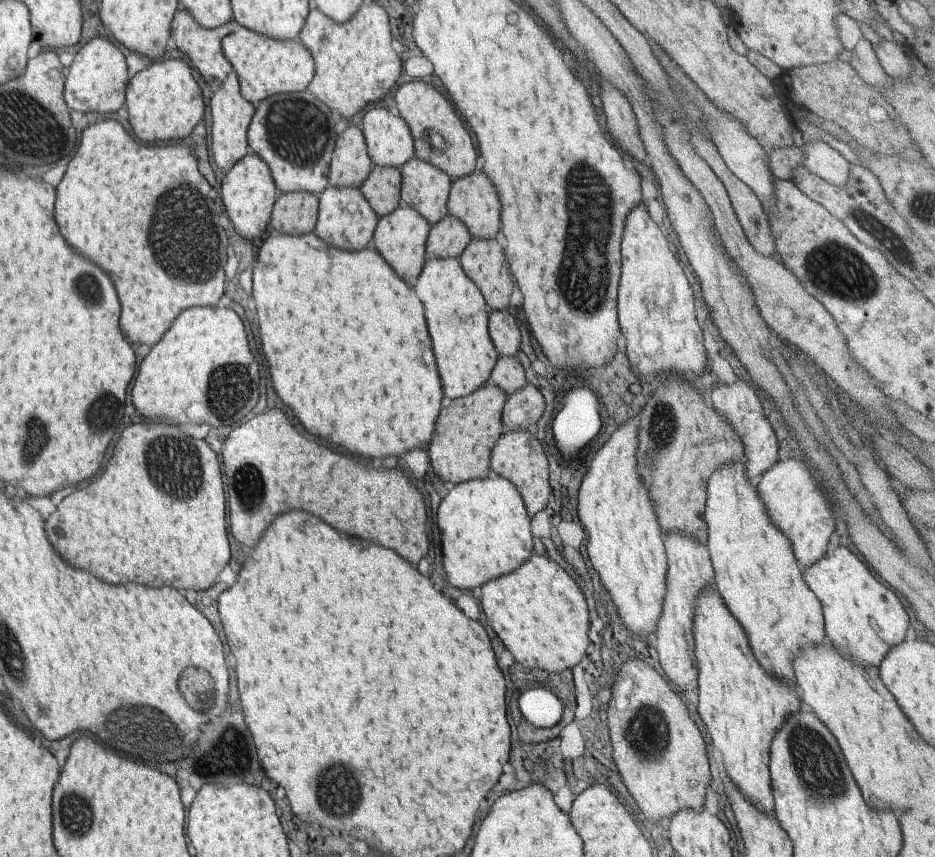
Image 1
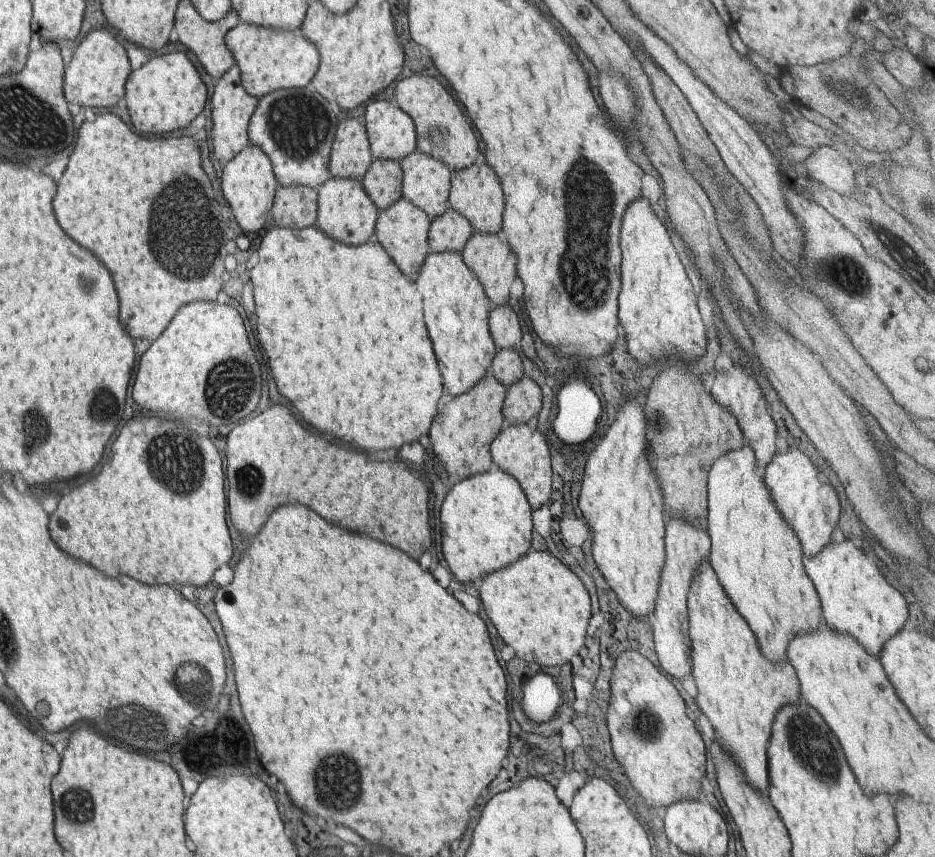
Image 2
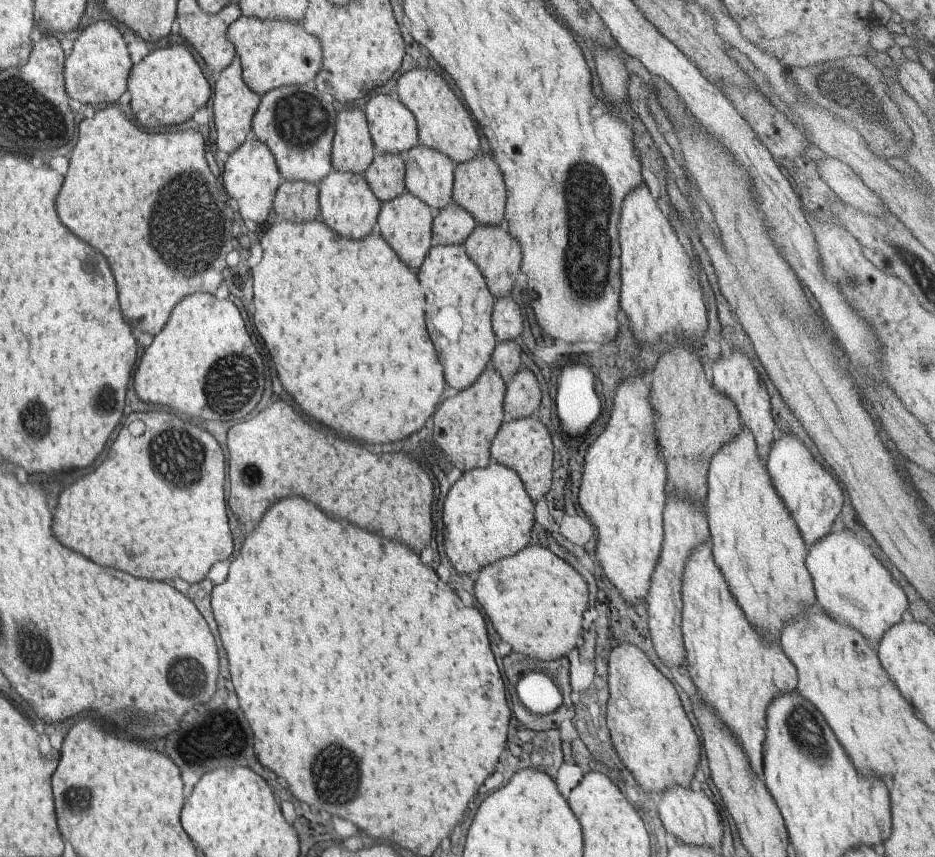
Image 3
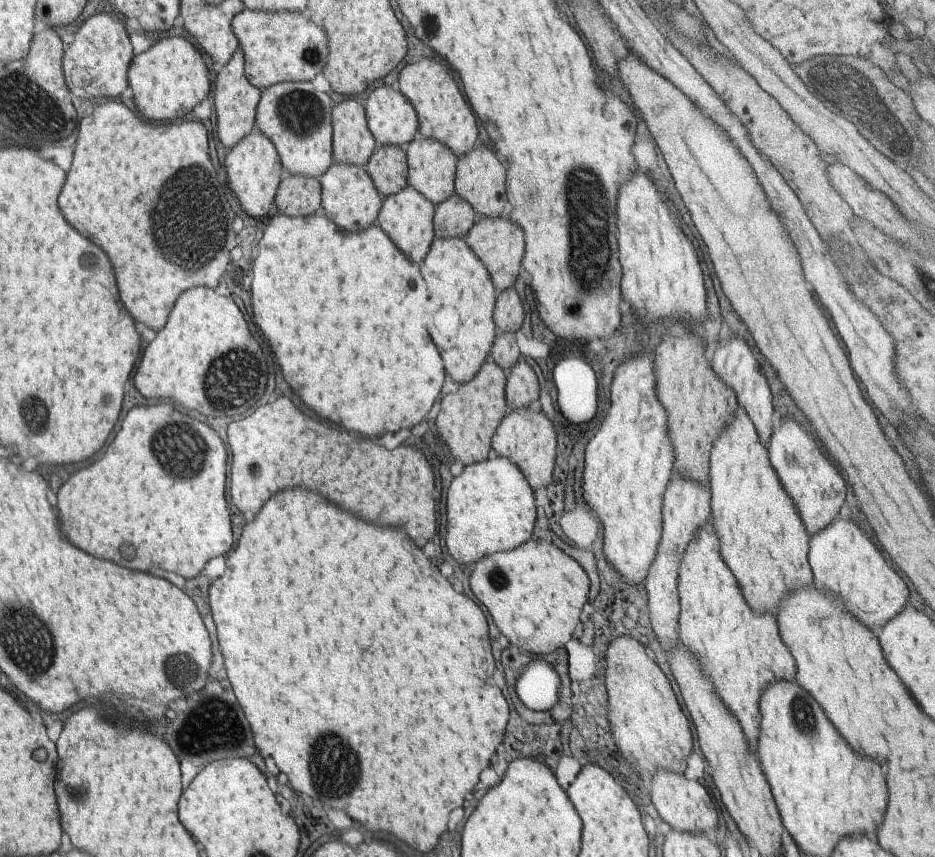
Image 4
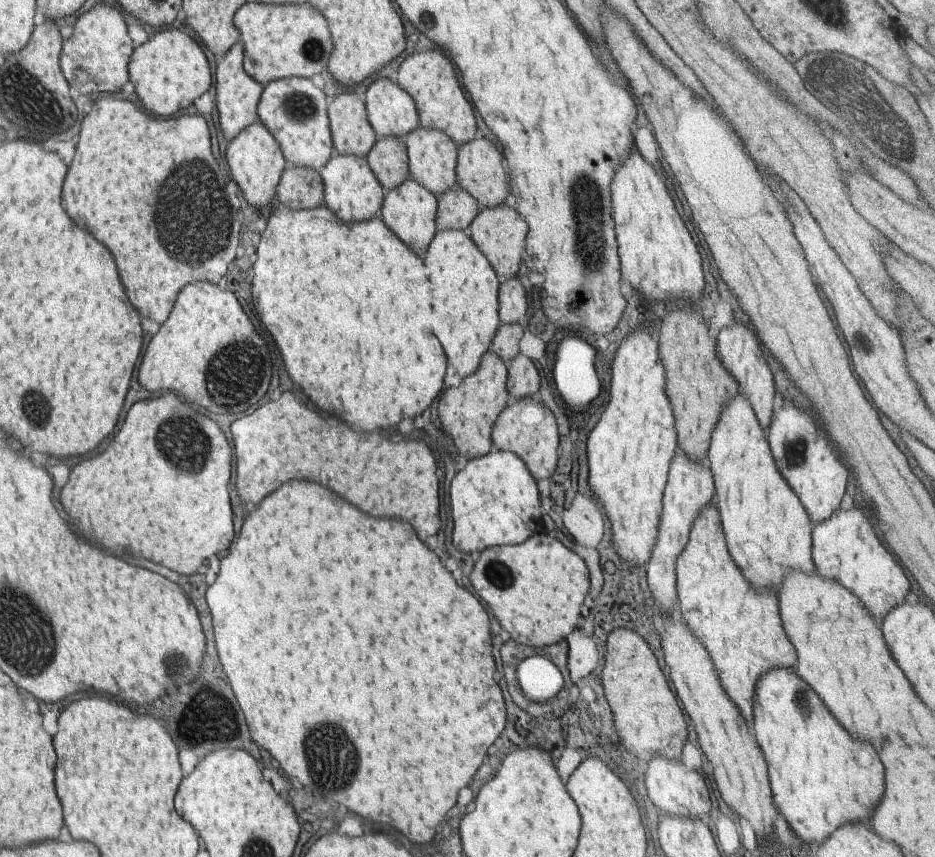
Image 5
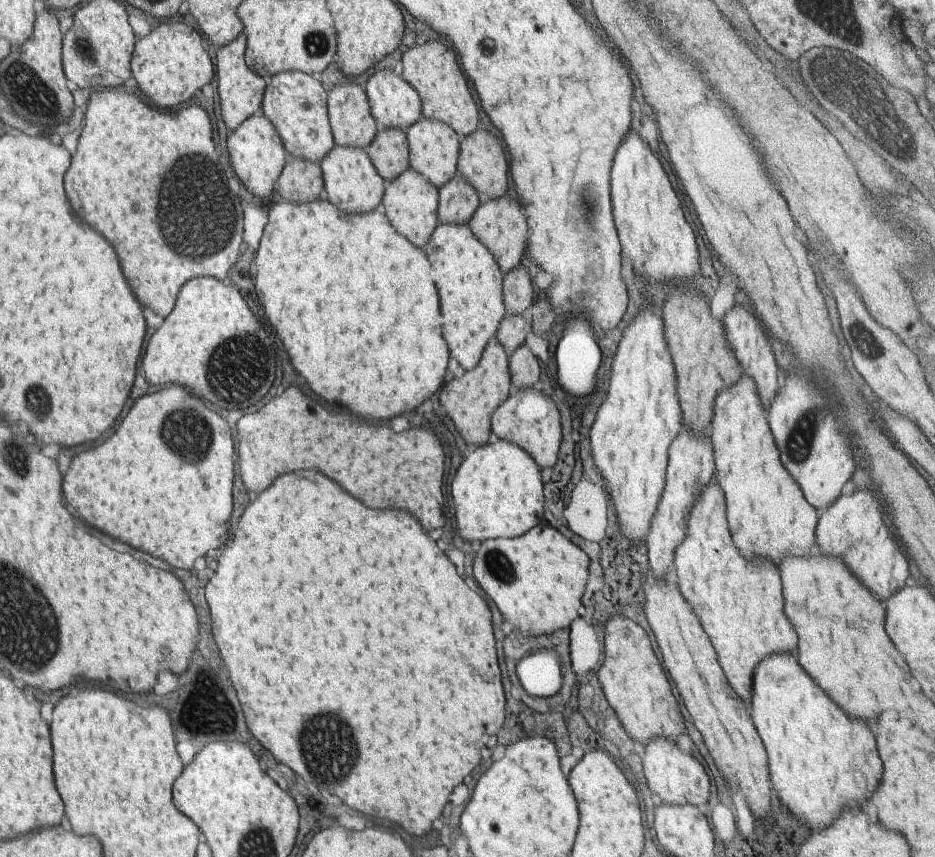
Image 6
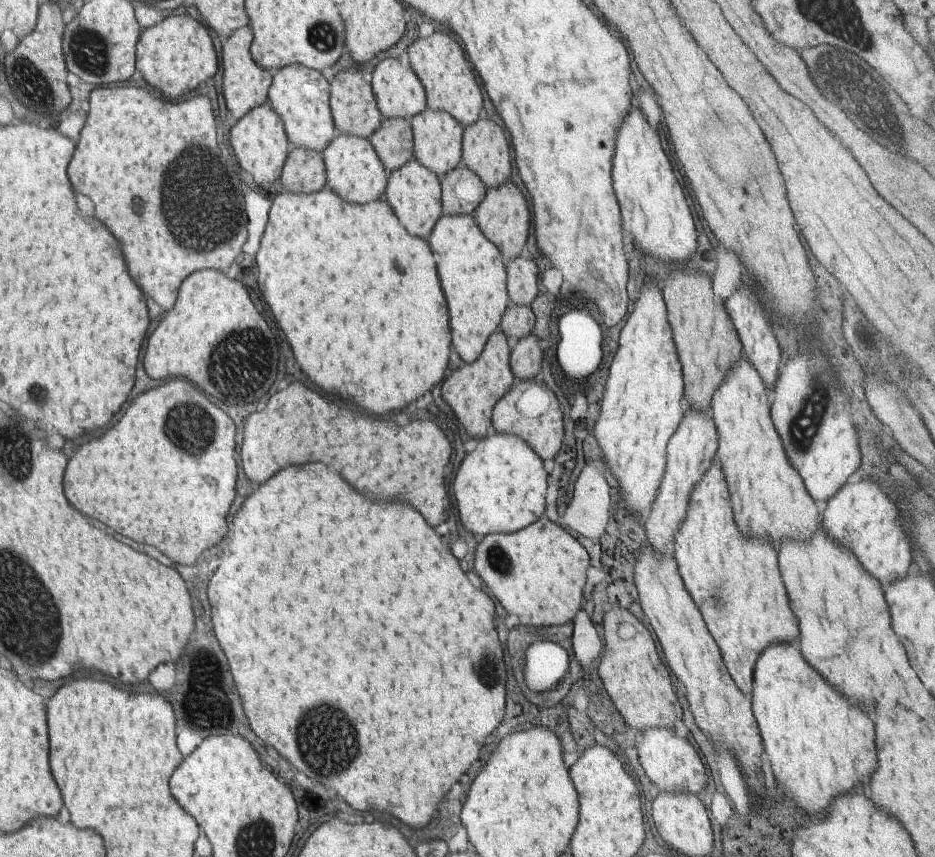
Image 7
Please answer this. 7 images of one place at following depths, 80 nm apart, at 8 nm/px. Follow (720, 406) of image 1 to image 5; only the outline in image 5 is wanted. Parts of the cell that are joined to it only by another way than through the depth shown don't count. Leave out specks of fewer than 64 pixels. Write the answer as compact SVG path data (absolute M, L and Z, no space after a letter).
M736 322L732 327L722 328L717 336L715 350L717 352L717 358L720 359L724 368L739 384L740 393L751 404L760 426L767 432L772 415L774 414L772 408L774 408L776 388L774 388L774 376L770 371L770 366L768 366L766 356L764 355L766 350L760 344L757 336L741 322Z

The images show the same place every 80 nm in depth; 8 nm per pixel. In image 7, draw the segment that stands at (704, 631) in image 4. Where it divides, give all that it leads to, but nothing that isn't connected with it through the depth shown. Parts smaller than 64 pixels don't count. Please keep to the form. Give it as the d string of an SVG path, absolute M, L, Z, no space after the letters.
M717 458L693 488L685 519L674 538L672 556L677 562L684 586L702 613L732 680L746 696L750 696L754 665L763 650L772 645L797 645L799 624L790 608L788 593L781 577L778 550L763 536L744 536L738 530L733 519L729 490Z

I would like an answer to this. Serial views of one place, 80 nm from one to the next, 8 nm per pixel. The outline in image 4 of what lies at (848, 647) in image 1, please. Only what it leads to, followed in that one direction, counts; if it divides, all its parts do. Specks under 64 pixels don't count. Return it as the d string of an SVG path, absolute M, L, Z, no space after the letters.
M837 517L826 528L811 535L808 563L816 588L832 596L840 596L846 611L876 634L889 620L898 616L909 600L906 582L850 518Z

